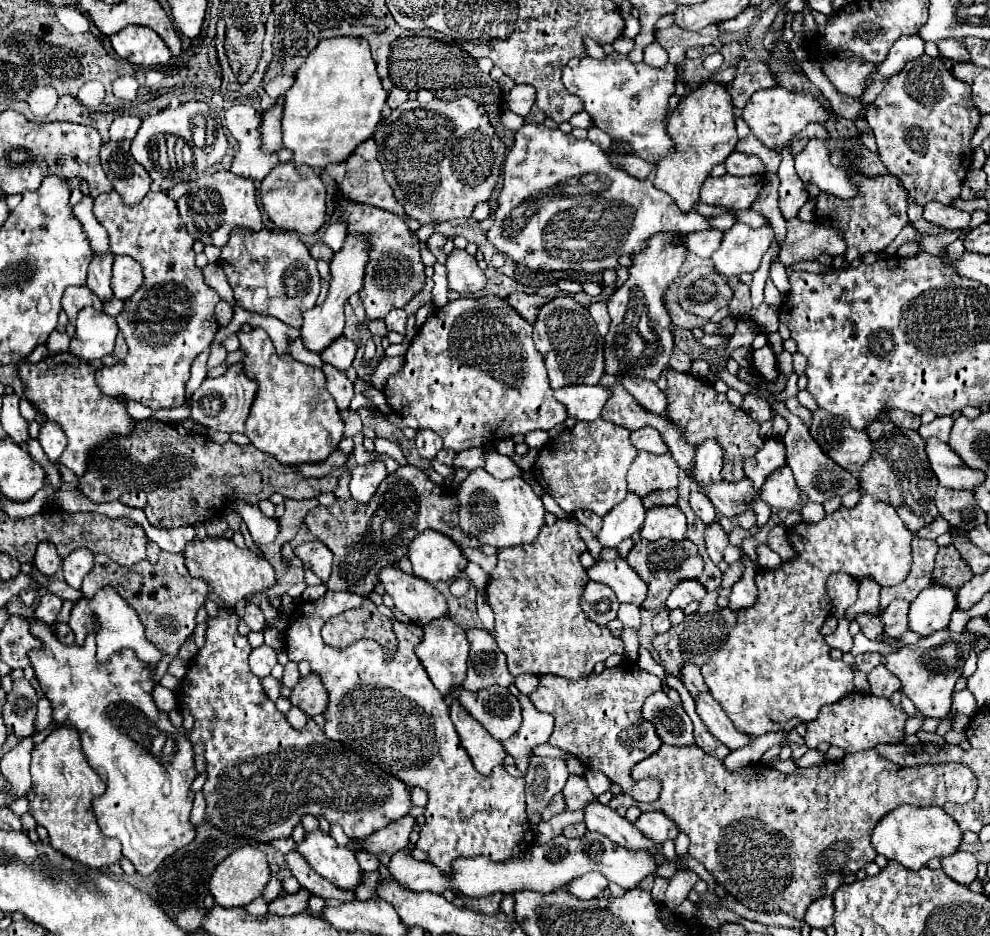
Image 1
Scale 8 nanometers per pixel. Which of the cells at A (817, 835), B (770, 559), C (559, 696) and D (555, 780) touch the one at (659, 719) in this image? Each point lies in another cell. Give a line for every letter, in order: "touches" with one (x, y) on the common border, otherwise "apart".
A: touches (678, 745)
B: apart
C: touches (650, 720)
D: apart

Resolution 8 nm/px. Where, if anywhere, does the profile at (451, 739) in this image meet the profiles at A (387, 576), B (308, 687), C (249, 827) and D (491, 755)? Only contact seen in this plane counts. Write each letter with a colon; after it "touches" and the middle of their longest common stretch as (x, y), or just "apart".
A: touches (415, 623)
B: touches (325, 688)
C: touches (365, 759)
D: touches (465, 749)

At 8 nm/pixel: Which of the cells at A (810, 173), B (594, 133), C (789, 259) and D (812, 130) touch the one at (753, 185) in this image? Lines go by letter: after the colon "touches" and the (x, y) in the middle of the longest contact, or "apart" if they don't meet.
A: apart
B: apart
C: apart
D: apart

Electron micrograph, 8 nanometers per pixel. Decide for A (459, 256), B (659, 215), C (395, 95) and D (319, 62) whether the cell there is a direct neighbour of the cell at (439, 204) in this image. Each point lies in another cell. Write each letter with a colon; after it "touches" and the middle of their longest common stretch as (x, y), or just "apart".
A: apart
B: touches (503, 159)
C: touches (400, 104)
D: touches (375, 128)

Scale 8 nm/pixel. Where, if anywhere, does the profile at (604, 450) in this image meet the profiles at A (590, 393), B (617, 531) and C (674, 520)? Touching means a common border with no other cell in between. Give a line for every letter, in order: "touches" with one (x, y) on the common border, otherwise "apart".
A: touches (587, 421)
B: touches (615, 505)
C: apart

